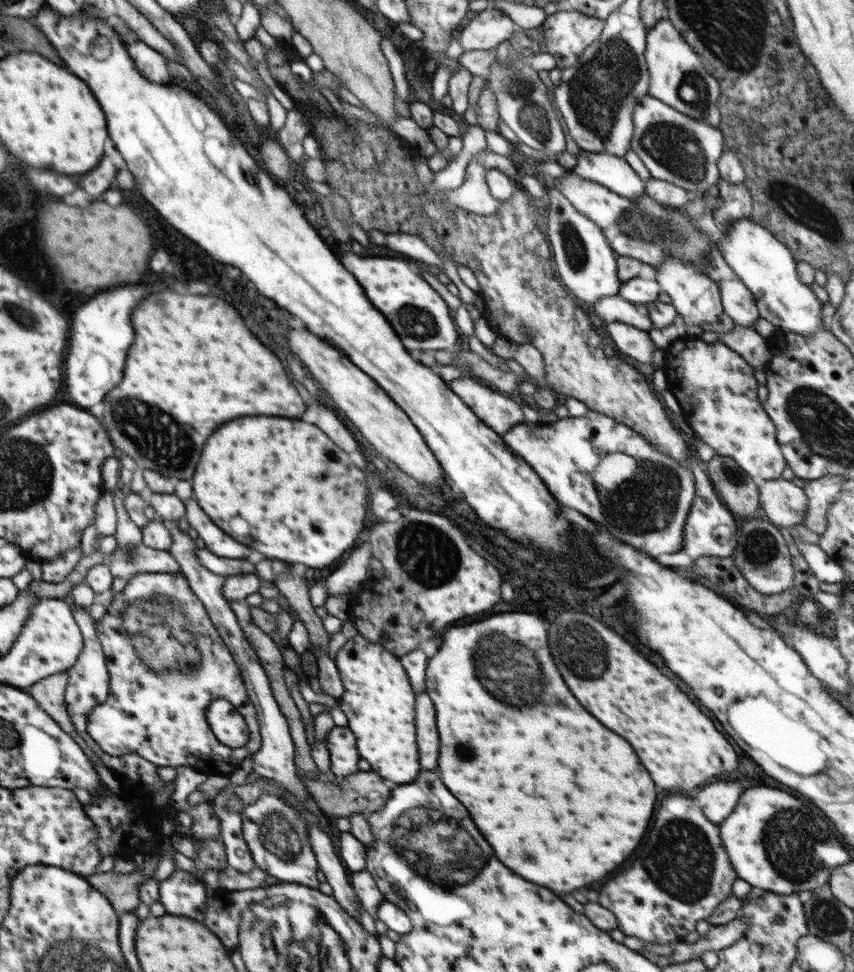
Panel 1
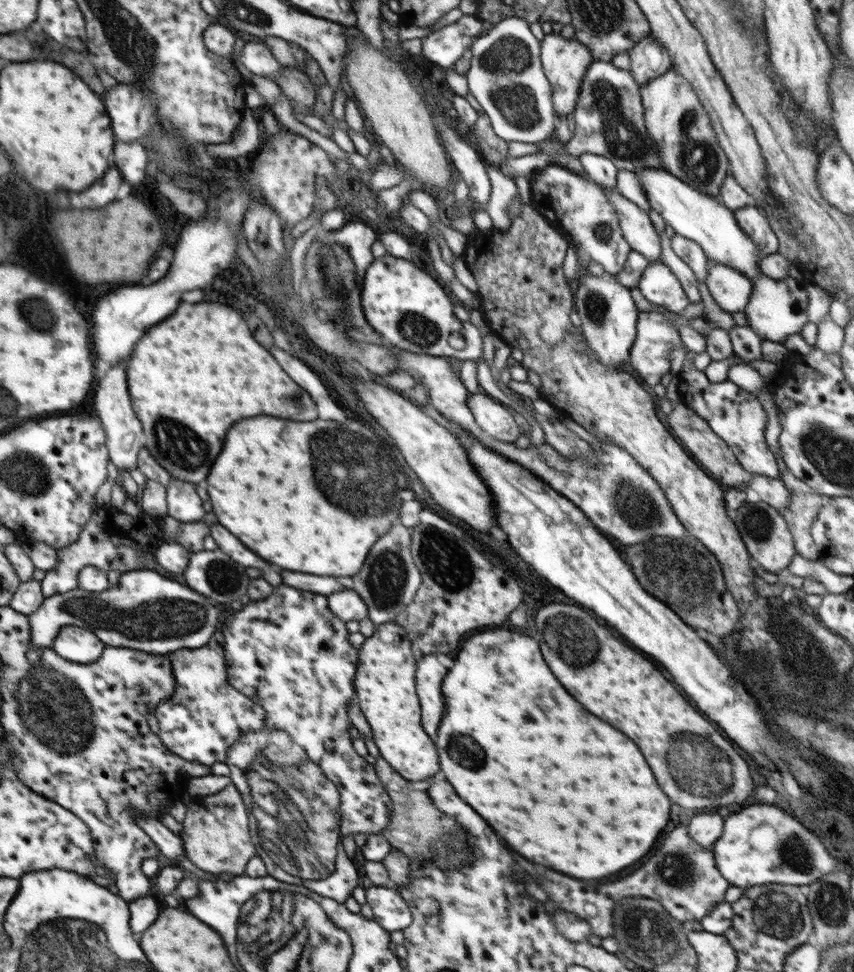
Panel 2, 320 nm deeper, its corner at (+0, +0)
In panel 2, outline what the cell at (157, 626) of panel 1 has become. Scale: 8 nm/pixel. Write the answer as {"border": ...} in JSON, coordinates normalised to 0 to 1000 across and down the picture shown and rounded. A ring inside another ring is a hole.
{"border":[[[253,649],[248,656],[234,667],[212,667],[194,673],[199,678],[205,698],[205,711],[197,720],[191,720],[183,728],[183,737],[187,748],[184,756],[192,767],[221,782],[247,789],[253,784],[263,784],[266,772],[288,753],[302,753],[310,748],[310,730],[287,714],[279,712],[267,700],[266,683],[262,671],[262,653]]]}

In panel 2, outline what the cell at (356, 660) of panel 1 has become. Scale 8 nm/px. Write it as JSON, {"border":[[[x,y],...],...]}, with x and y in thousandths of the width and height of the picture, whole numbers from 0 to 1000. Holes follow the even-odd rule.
{"border":[[[464,640],[444,642],[419,670],[415,708],[422,730],[436,747],[438,763],[447,780],[480,805],[499,802],[515,792],[508,763],[492,745],[492,724],[485,706],[488,680],[482,674],[481,658],[473,645]]]}

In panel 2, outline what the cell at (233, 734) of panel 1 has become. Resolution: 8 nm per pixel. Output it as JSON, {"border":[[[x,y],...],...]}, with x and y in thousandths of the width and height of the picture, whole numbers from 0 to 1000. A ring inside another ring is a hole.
{"border":[[[328,601],[326,605],[321,605],[321,609],[310,617],[294,618],[290,622],[286,622],[282,628],[276,629],[262,640],[259,649],[262,653],[262,671],[268,703],[279,712],[287,714],[293,720],[308,727],[311,736],[311,749],[302,753],[283,755],[276,763],[272,764],[272,767],[267,769],[263,782],[269,791],[268,799],[281,814],[288,829],[293,831],[296,827],[295,836],[301,843],[303,863],[307,867],[307,872],[304,870],[300,872],[301,881],[310,887],[314,901],[323,903],[328,907],[337,907],[337,909],[349,909],[349,912],[354,909],[354,912],[372,918],[375,922],[390,924],[403,929],[412,921],[415,914],[419,912],[419,897],[403,876],[400,863],[405,860],[413,861],[415,858],[436,859],[445,857],[457,848],[460,838],[459,822],[456,820],[450,806],[443,800],[439,788],[419,777],[412,769],[413,761],[410,758],[410,748],[413,745],[410,743],[409,724],[412,722],[416,712],[413,702],[419,685],[420,669],[407,659],[409,650],[405,647],[405,641],[386,628],[383,614],[365,611],[365,609],[354,609],[354,607],[340,605],[335,601]]]}

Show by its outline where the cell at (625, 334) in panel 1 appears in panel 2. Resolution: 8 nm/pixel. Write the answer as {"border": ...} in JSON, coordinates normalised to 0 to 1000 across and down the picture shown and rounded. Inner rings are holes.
{"border":[[[761,311],[761,313],[766,315],[765,320],[748,320],[745,350],[738,359],[738,373],[742,377],[742,381],[749,385],[751,389],[754,389],[756,395],[763,398],[773,394],[778,385],[783,385],[785,371],[782,366],[787,358],[792,358],[792,356],[802,358],[804,360],[804,370],[810,369],[811,362],[803,358],[794,342],[796,334],[809,333],[807,329],[799,324],[786,322],[778,315],[767,314],[765,311]]]}

